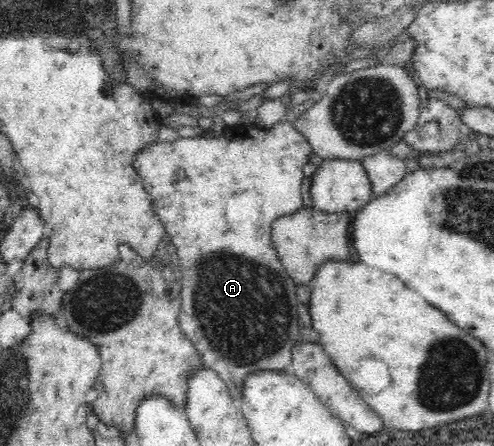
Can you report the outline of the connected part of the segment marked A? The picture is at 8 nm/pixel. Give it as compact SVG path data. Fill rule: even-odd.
M278 122L271 128L250 127L250 125L236 124L223 129L223 134L219 137L179 137L173 142L156 140L151 146L144 146L134 156L134 169L142 177L146 191L152 195L152 206L154 212L158 214L160 222L164 224L165 235L176 248L179 257L179 268L182 271L182 305L180 308L180 327L187 337L194 341L195 349L202 359L203 368L214 369L218 375L226 382L232 398L239 403L242 398L242 381L246 379L248 373L258 371L258 369L284 369L292 357L292 349L298 343L298 325L296 325L296 283L290 279L285 267L281 264L279 255L274 249L271 240L271 225L277 217L294 213L297 209L304 207L301 187L304 181L302 167L308 163L309 157L313 154L308 140L294 128L292 122ZM178 171L184 171L184 177L178 176Z

